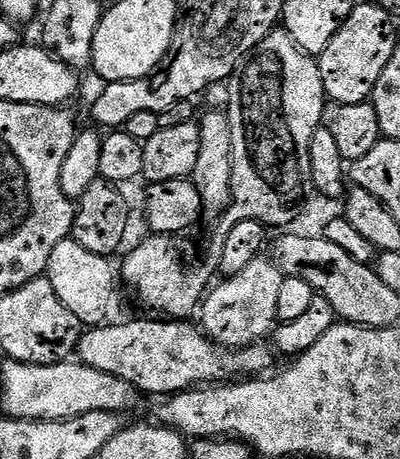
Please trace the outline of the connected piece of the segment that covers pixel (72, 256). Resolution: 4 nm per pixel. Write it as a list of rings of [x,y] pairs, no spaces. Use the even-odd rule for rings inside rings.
[[[70,238],[60,242],[57,250],[53,250],[53,254],[49,254],[45,278],[53,286],[57,298],[61,298],[61,302],[65,302],[65,307],[72,314],[77,314],[77,318],[84,326],[102,325],[110,317],[107,315],[111,312],[111,299],[115,296],[115,280],[117,284],[117,268],[116,265],[114,268],[111,263],[112,261],[108,257],[93,254],[93,250],[85,250],[85,246],[81,246],[76,240]]]

